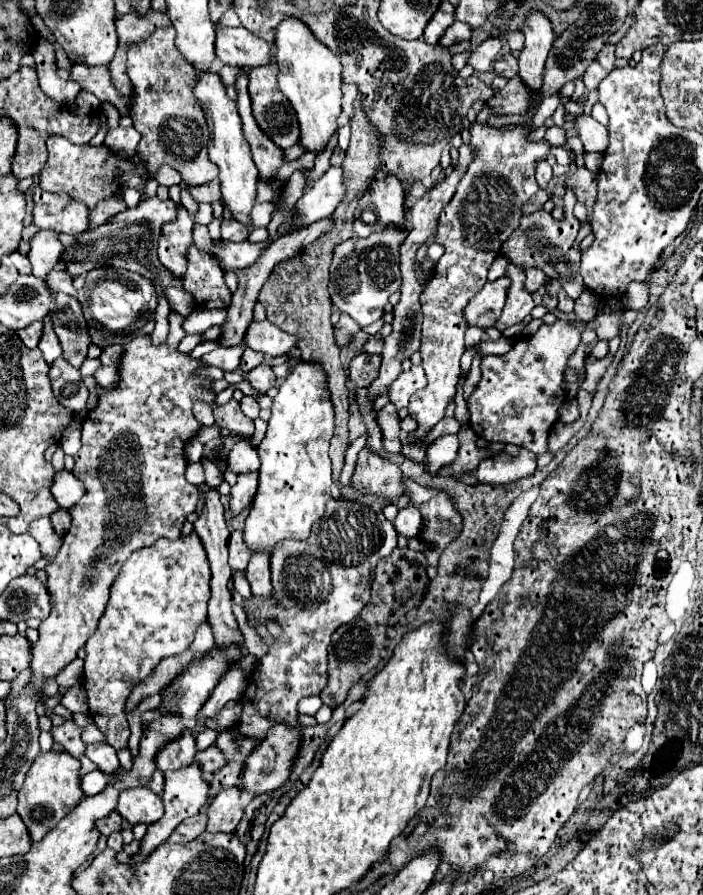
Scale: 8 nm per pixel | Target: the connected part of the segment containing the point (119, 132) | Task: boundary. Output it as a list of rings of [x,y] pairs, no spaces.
[[[118,126],[116,130],[110,130],[106,134],[104,144],[108,148],[112,148],[112,152],[128,158],[128,156],[136,154],[138,140],[140,140],[140,134],[136,132],[136,128],[122,128],[122,126]]]

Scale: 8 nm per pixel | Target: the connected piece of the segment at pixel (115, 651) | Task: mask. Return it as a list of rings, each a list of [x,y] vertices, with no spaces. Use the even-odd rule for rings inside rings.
[[[192,532],[190,536],[180,536],[176,542],[160,538],[156,544],[132,552],[122,572],[114,580],[108,608],[100,618],[96,632],[84,646],[86,658],[84,658],[82,686],[88,694],[88,706],[92,710],[90,716],[94,724],[106,734],[108,744],[114,746],[116,750],[126,748],[130,736],[128,720],[124,714],[126,698],[130,696],[132,688],[138,682],[142,682],[156,670],[162,658],[180,654],[192,644],[198,624],[206,620],[206,604],[210,600],[208,584],[210,584],[208,558],[196,532]]]

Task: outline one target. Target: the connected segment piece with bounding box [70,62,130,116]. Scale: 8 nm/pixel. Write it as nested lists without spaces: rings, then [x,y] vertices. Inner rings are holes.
[[[84,62],[75,64],[70,79],[76,80],[82,86],[82,90],[92,92],[102,102],[110,102],[112,106],[116,106],[122,116],[130,112],[130,100],[122,100],[122,96],[110,84],[110,74],[108,70],[104,70],[104,66],[88,66]]]

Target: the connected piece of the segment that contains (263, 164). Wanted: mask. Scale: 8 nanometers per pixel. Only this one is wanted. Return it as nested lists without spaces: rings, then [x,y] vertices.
[[[240,72],[234,88],[238,92],[238,114],[242,118],[242,130],[244,136],[252,148],[252,158],[256,162],[256,168],[260,170],[260,178],[262,182],[268,182],[278,168],[284,164],[284,152],[272,144],[272,140],[258,128],[254,116],[252,116],[252,108],[250,108],[250,96],[248,96],[248,74]]]

